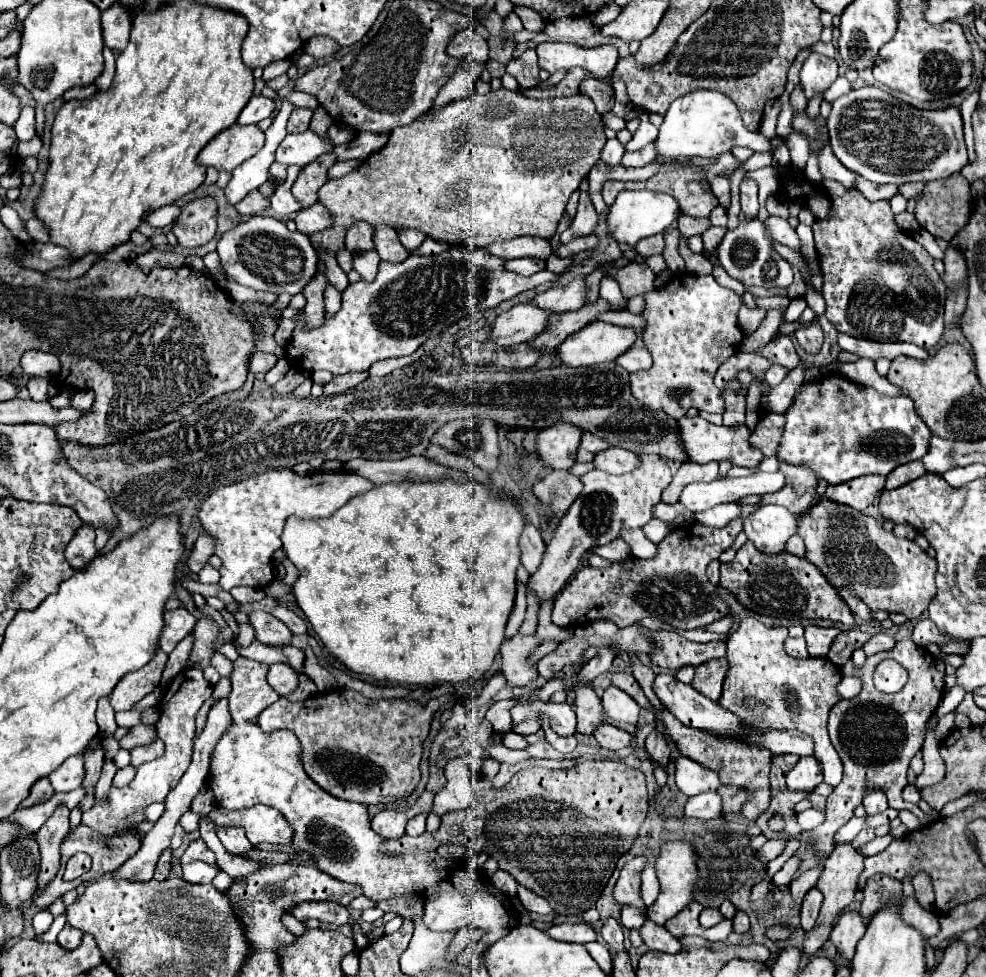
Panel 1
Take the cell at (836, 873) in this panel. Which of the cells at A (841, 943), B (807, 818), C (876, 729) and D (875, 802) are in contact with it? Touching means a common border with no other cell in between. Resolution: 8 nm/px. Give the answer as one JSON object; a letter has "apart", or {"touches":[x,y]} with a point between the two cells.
{"A":{"touches":[833,924]},"B":"apart","C":{"touches":[824,865]},"D":"apart"}

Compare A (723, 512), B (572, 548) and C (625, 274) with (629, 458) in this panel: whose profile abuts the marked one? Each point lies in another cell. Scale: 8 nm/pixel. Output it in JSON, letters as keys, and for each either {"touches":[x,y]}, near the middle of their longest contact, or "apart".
{"A":"apart","B":{"touches":[622,473]},"C":"apart"}

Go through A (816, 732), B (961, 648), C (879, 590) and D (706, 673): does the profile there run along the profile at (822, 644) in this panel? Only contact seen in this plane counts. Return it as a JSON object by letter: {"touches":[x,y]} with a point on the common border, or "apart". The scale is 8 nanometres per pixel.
{"A":{"touches":[817,658]},"B":"apart","C":"apart","D":"apart"}

